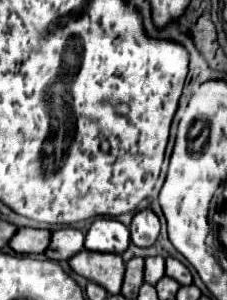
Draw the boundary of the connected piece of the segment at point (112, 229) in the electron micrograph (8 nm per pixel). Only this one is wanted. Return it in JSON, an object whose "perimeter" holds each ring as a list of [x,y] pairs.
{"perimeter":[[[99,218],[91,224],[85,236],[85,248],[93,252],[113,252],[123,254],[129,246],[129,230],[117,220]]]}

